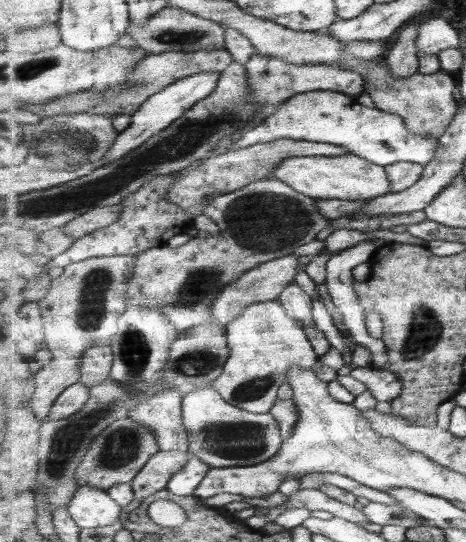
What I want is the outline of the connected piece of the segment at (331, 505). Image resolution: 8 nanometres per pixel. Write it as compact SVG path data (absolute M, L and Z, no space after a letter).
M320 489L301 490L295 496L289 496L289 500L286 503L268 510L267 519L270 522L274 522L287 508L307 508L312 511L326 510L335 517L341 517L359 524L370 521L363 510L359 510L359 508L355 508L355 506L346 502L341 502L341 500L329 496Z

